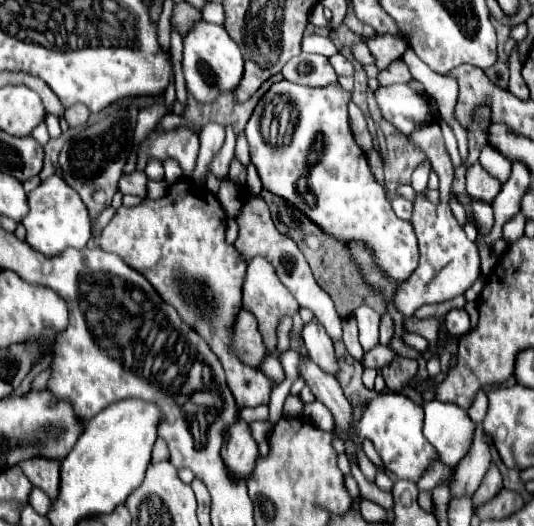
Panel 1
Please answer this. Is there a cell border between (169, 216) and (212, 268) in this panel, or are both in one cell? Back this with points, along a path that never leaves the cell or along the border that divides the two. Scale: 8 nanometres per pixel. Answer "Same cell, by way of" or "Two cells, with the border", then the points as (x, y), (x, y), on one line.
Same cell, by way of (209, 269)

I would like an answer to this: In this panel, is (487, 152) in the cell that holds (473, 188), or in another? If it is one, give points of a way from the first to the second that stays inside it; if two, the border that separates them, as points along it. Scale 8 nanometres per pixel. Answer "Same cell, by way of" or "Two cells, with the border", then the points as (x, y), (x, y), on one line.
Two cells, with the border (479, 161), (481, 163), (481, 166), (483, 166), (485, 170), (489, 171), (489, 174), (492, 174), (495, 178), (498, 178), (502, 183)

